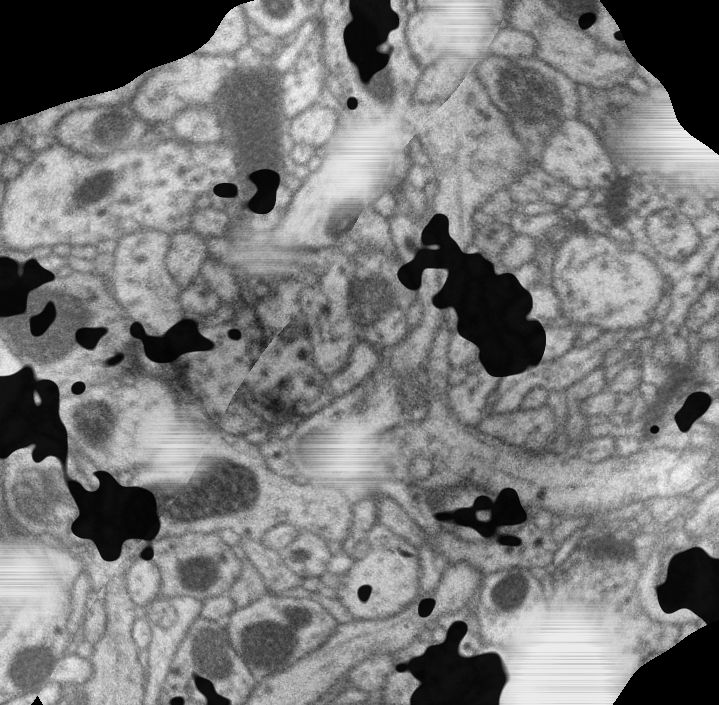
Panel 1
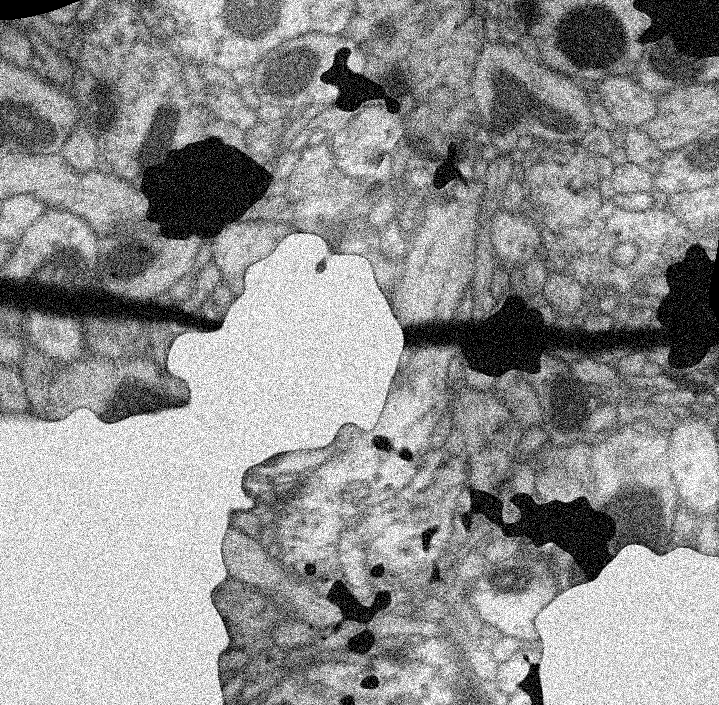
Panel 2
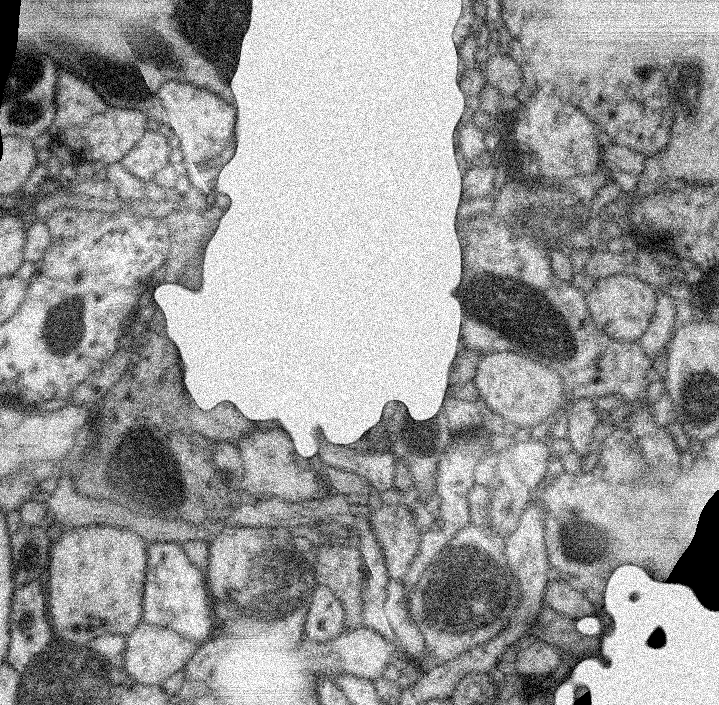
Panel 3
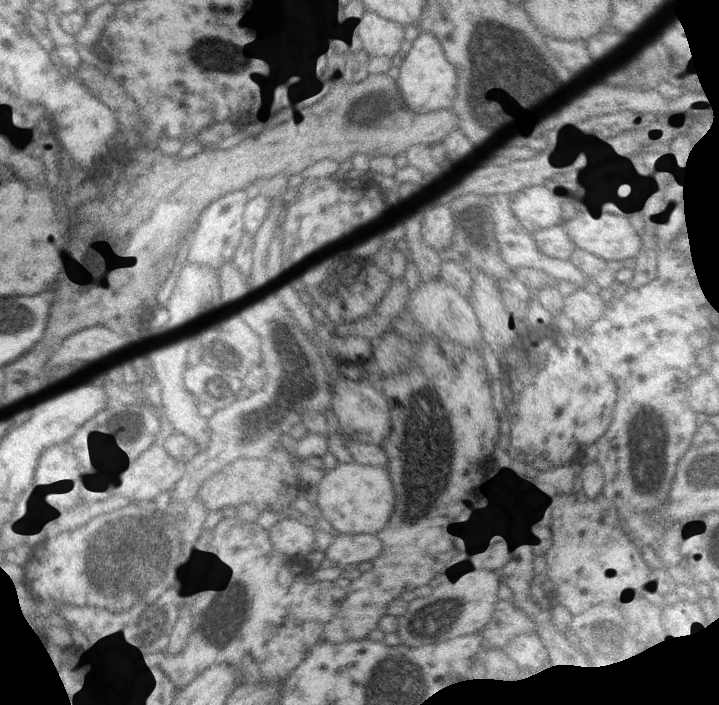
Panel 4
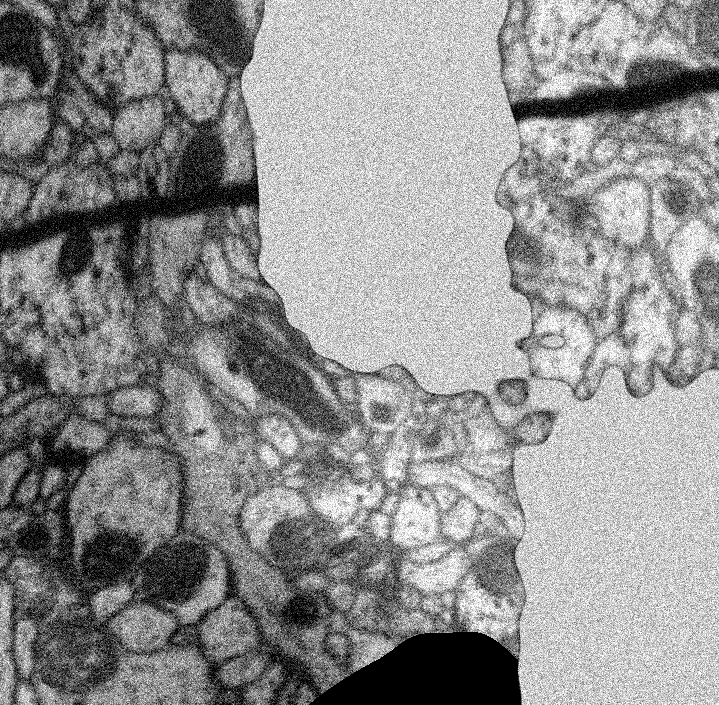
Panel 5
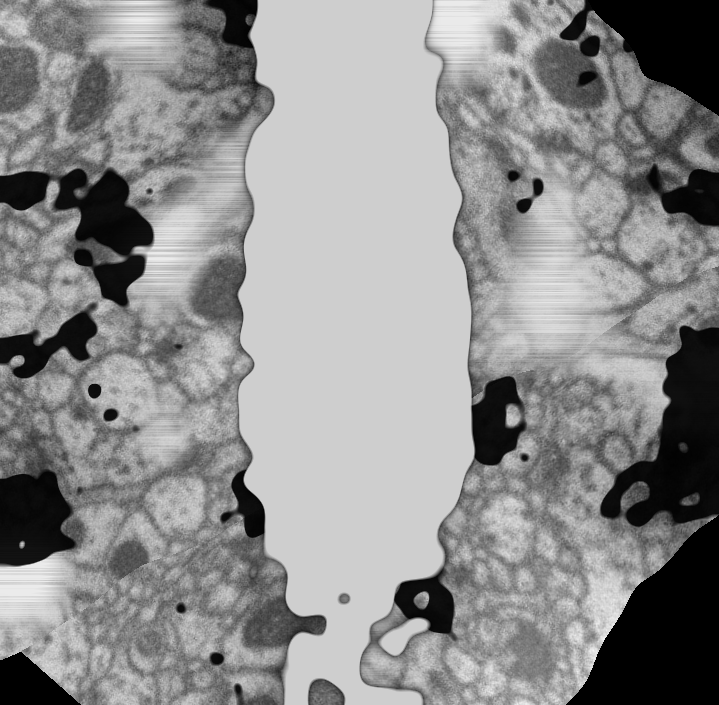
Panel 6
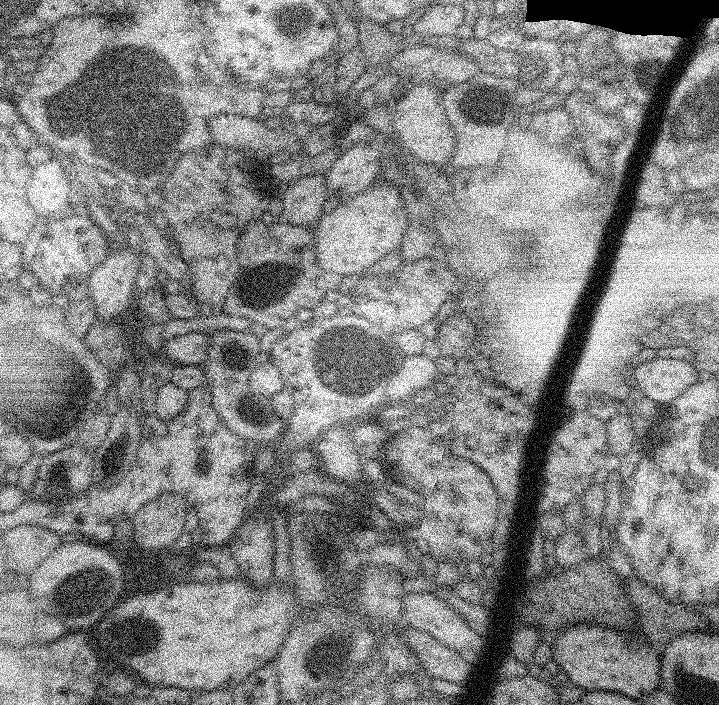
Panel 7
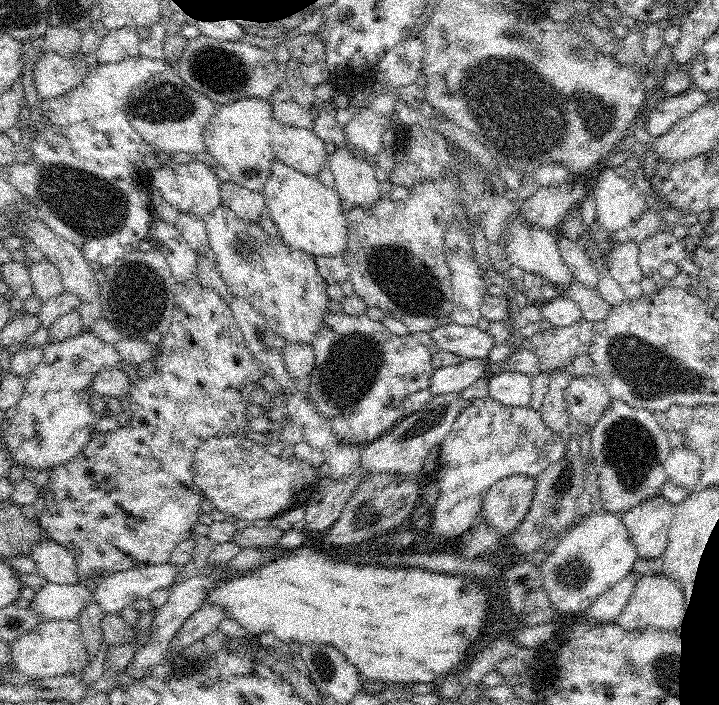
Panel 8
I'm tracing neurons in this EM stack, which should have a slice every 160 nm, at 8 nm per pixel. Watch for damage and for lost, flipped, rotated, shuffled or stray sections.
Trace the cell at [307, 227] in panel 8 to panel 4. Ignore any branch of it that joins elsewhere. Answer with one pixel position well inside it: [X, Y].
[356, 496]

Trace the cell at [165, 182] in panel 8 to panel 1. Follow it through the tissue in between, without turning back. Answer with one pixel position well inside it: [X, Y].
[511, 607]

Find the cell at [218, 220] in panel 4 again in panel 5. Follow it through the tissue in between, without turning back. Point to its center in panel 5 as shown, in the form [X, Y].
[207, 304]

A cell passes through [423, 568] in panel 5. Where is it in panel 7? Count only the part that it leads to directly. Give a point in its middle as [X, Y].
[110, 290]

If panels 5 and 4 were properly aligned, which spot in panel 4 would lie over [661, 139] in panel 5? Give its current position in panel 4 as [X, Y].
[560, 513]

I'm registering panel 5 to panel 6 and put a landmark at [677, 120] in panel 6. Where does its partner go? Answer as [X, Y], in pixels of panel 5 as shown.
[23, 97]

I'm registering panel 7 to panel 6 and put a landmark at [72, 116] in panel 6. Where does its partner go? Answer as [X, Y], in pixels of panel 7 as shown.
[125, 408]

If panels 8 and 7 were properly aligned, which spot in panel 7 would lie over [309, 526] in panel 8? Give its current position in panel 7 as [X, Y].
[372, 503]

